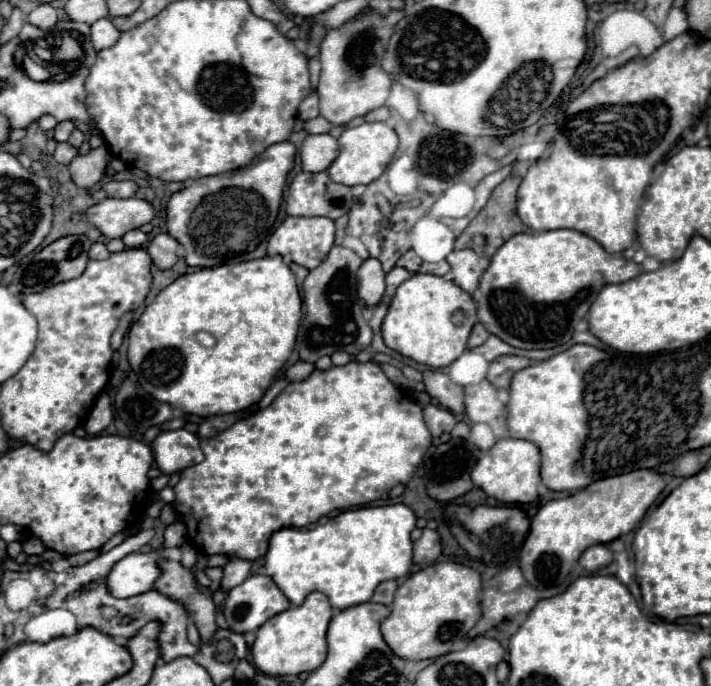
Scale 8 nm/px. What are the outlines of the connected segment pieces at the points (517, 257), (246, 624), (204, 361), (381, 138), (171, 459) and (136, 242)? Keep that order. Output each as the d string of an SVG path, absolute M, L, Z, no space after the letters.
M573 229L517 233L495 251L487 271L479 281L477 317L489 333L519 349L549 349L565 345L573 337L571 329L587 315L591 303L595 301L595 295L605 285L629 281L639 273L641 269L635 261L627 261L621 255L607 253L595 239Z
M251 575L233 587L223 603L223 615L235 633L257 631L269 617L285 611L289 599L269 575Z
M279 255L227 262L181 275L165 287L129 331L129 363L141 387L189 415L209 417L257 405L289 359L301 319L295 275Z
M361 123L357 127L349 127L341 133L339 137L339 157L331 163L331 167L327 169L329 177L333 177L333 181L343 183L343 185L367 185L371 181L375 181L385 167L389 165L389 161L393 159L395 151L397 151L397 133L389 123Z
M187 429L163 431L155 437L151 447L153 447L157 467L165 475L183 471L183 469L203 461L199 437L189 433Z
M133 229L133 231L129 231L129 233L123 235L123 243L125 243L129 249L141 247L145 241L147 241L147 235L145 235L141 229Z

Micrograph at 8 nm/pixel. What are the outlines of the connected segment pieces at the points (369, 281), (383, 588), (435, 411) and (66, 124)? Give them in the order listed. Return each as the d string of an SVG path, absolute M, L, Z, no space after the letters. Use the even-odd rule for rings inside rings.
M369 257L363 261L361 269L357 271L357 291L365 307L377 307L383 291L385 291L385 273L381 269L381 261Z
M383 581L383 583L381 583L381 585L375 589L375 593L373 593L371 601L373 601L373 603L391 605L391 603L393 603L395 589L397 589L397 581Z
M429 403L423 411L425 411L425 423L427 423L427 427L429 427L433 437L439 437L441 433L449 433L457 423L453 413L443 409L443 407L439 407L439 405Z
M61 121L61 123L55 127L55 139L57 139L57 141L67 141L73 129L75 129L73 121Z

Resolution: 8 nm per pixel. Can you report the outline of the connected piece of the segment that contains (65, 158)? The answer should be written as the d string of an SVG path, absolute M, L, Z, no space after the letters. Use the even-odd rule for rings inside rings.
M59 143L57 149L55 149L55 153L53 153L55 161L57 161L57 163L63 163L63 165L69 165L75 155L77 155L77 149L71 147L69 143Z

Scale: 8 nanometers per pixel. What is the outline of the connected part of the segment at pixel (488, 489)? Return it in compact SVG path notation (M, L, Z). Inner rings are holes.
M505 437L499 439L487 453L483 453L483 457L477 461L471 473L471 479L477 487L481 487L487 495L495 497L497 501L525 505L537 499L537 487L541 483L539 469L541 469L541 453L537 445L533 445L531 441Z

